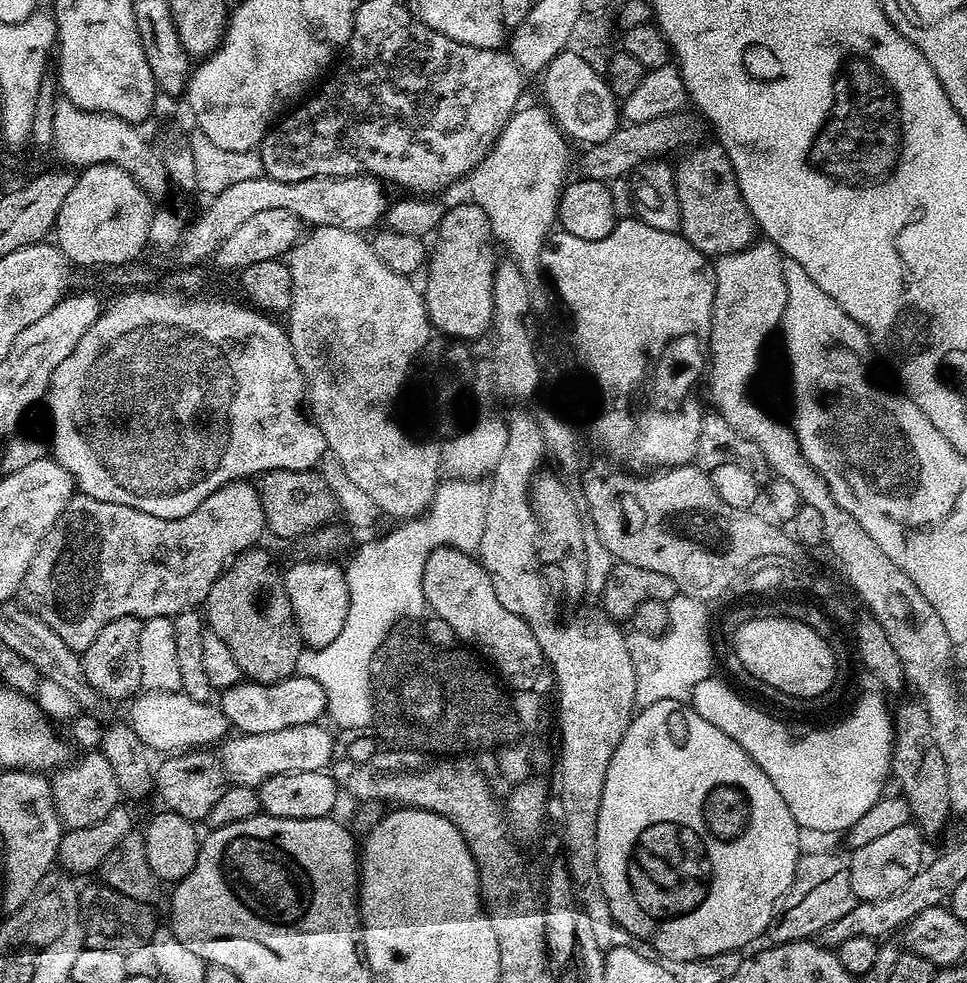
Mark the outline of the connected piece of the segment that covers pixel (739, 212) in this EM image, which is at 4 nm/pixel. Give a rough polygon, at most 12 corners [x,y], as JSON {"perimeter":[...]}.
{"perimeter":[[719,143],[675,161],[679,231],[705,256],[751,248],[756,219]]}

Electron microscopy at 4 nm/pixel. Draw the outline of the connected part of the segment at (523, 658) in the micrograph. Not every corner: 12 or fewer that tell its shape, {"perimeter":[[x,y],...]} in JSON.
{"perimeter":[[464,550],[424,564],[425,605],[513,693],[544,652]]}

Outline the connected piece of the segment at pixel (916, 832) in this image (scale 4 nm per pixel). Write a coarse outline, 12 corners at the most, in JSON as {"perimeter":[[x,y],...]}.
{"perimeter":[[907,824],[855,849],[857,901],[902,890],[925,863],[920,829]]}

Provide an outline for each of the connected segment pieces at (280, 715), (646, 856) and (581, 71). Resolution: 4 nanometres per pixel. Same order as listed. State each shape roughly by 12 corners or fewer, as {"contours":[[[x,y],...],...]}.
{"contours":[[[314,678],[241,682],[218,706],[245,736],[317,723],[328,707]],[[683,700],[598,806],[612,919],[671,962],[767,933],[802,855],[754,758]],[[565,50],[542,70],[544,99],[569,141],[618,127],[607,79]]]}

